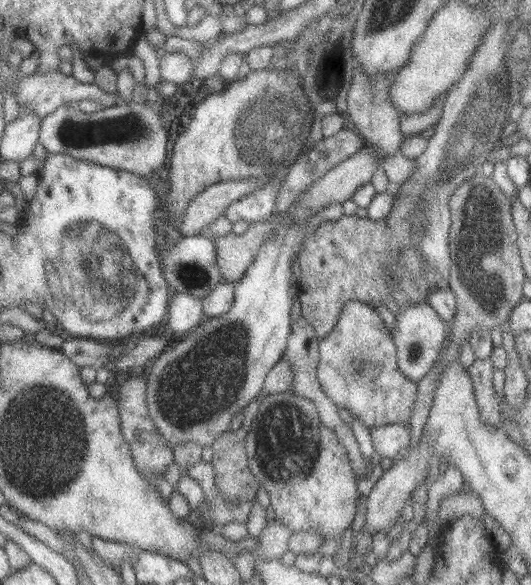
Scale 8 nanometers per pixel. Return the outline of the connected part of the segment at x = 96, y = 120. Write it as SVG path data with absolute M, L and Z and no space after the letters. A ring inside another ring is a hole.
M131 102L102 109L86 115L69 106L61 105L41 118L37 144L49 153L63 153L86 163L125 171L146 178L151 173L164 172L167 147L173 131L166 119L161 119L143 104Z

